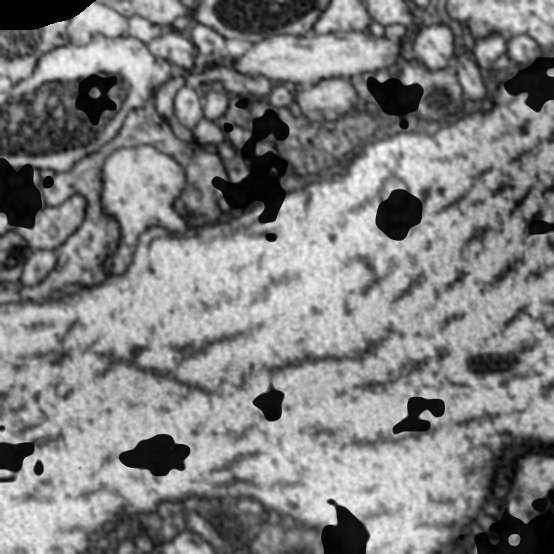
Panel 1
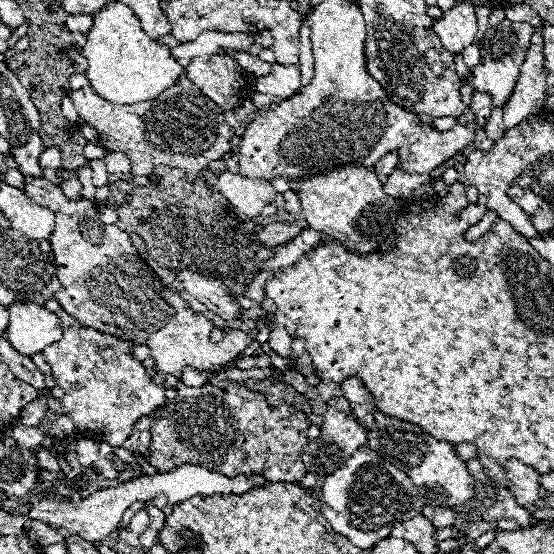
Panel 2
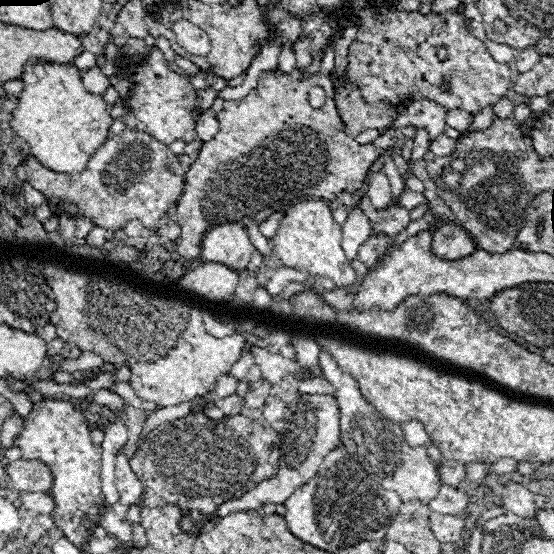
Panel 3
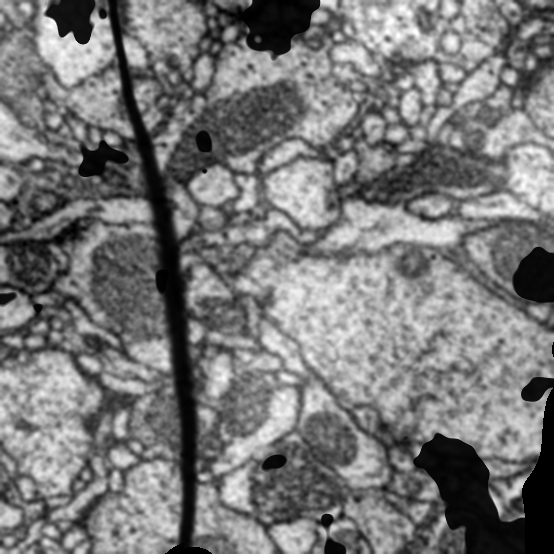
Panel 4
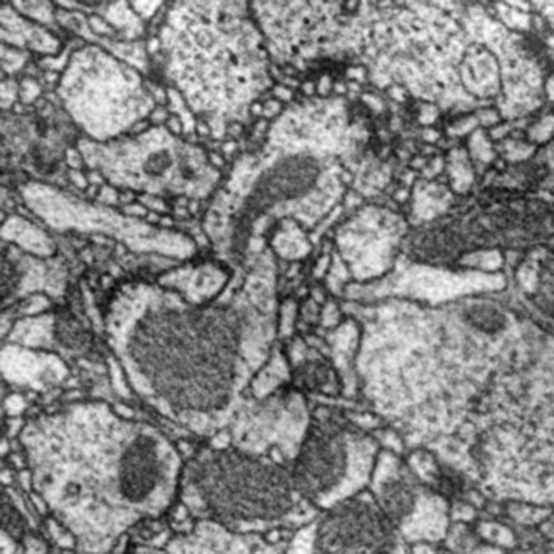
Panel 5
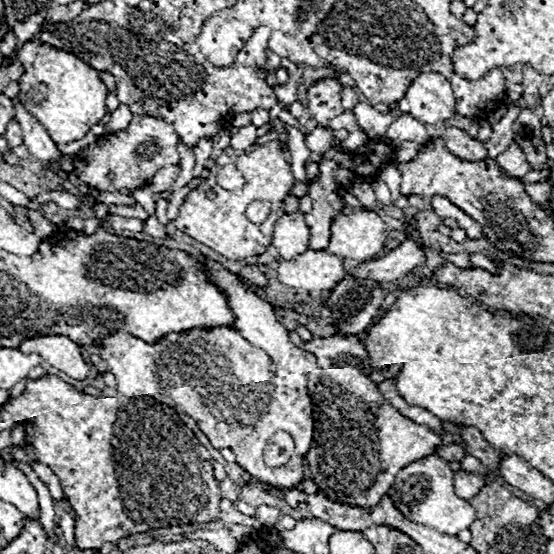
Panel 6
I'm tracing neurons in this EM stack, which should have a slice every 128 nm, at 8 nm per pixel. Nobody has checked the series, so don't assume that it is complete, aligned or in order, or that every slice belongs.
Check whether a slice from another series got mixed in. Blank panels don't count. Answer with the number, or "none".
1

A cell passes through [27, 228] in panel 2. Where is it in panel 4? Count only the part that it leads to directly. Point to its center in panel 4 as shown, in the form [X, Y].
[3, 182]

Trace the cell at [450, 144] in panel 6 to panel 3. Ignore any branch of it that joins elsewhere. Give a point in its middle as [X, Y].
[432, 118]

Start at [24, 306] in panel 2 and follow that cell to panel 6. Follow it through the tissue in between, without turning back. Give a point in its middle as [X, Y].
[2, 369]

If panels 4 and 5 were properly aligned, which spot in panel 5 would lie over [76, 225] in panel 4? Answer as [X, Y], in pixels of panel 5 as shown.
[104, 286]

